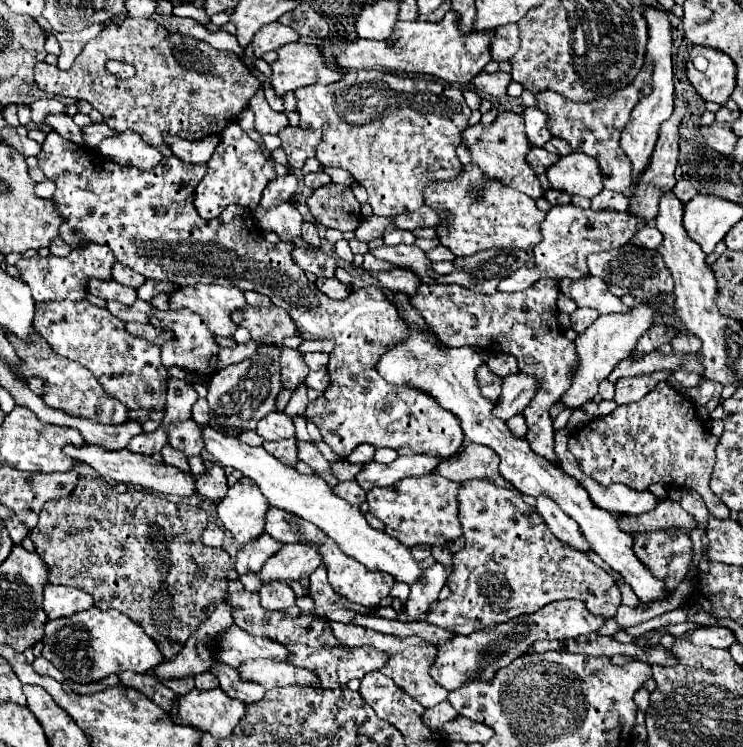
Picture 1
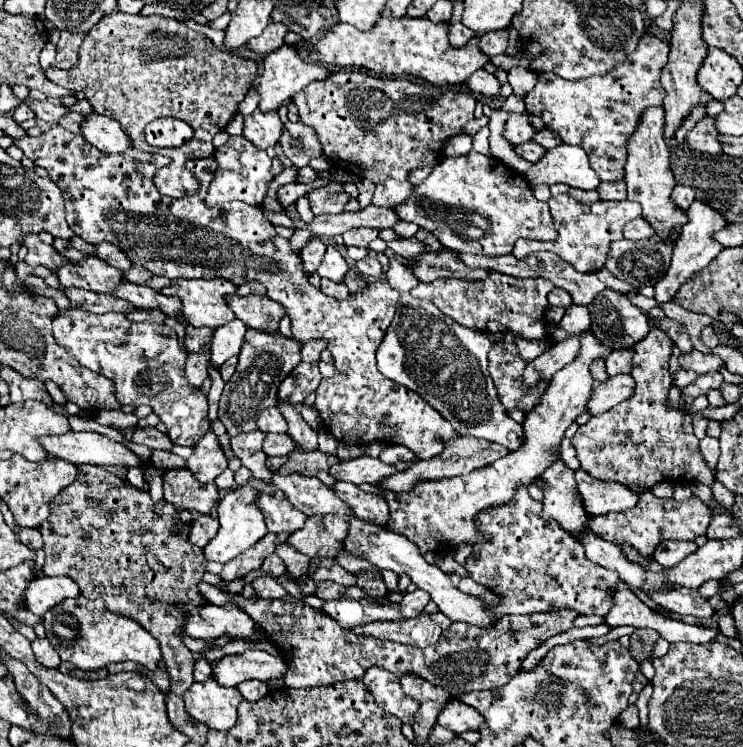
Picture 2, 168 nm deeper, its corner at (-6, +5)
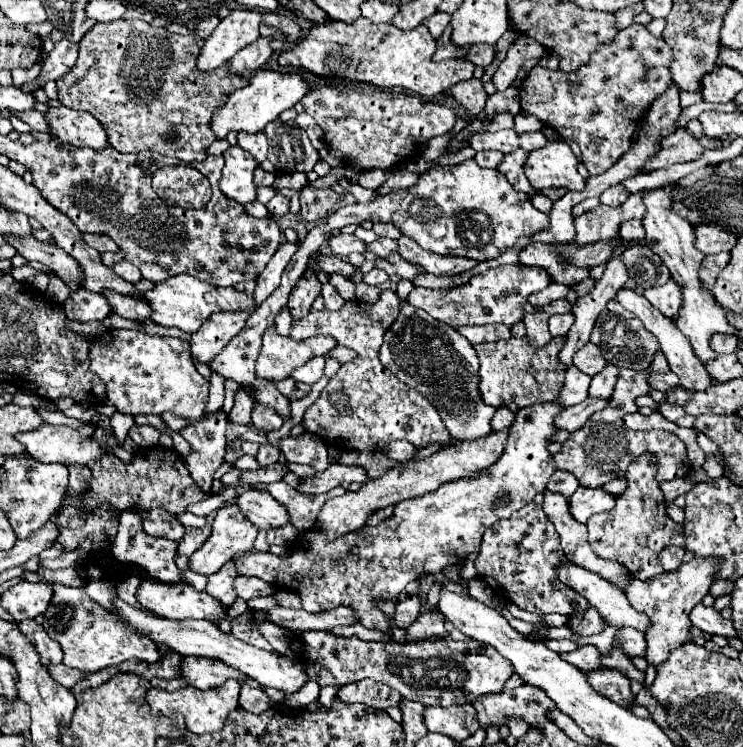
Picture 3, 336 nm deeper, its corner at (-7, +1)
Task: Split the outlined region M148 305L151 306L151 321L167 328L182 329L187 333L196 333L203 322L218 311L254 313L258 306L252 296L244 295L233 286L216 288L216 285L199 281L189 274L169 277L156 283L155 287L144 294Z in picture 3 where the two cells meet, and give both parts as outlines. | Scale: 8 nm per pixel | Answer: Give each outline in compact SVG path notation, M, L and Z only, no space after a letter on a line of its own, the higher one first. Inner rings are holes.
M189 274L176 275L156 283L153 289L147 290L144 294L148 305L153 309L150 315L151 321L167 328L182 329L189 334L196 333L203 322L211 317L211 314L220 311L216 305L206 301L206 293L215 289L216 285L199 281Z
M233 286L216 288L206 293L206 301L223 311L245 312L248 315L258 309L252 296L240 293Z

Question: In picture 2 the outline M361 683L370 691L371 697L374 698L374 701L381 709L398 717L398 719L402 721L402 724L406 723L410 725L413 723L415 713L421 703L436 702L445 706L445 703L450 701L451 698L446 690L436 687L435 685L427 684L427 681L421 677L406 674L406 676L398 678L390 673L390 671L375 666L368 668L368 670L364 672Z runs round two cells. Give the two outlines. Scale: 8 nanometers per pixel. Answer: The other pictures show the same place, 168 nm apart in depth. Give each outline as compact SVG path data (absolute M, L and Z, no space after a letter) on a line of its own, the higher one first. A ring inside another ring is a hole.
M372 666L364 672L361 683L370 691L371 697L381 709L398 717L402 724L413 723L421 703L404 692L400 678L390 671Z
M406 674L400 678L400 683L404 692L418 703L436 702L445 706L445 703L451 698L446 690L427 684L426 680L418 676Z

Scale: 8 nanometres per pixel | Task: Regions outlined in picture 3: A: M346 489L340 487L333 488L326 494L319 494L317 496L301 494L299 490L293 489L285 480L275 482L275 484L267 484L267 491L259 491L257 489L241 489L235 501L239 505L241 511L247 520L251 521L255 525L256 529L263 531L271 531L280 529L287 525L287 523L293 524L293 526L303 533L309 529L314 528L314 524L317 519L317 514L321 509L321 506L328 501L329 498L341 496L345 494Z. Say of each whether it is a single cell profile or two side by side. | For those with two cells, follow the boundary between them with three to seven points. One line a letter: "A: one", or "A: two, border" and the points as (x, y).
A: two, border (268, 490), (274, 498), (286, 507), (290, 521)

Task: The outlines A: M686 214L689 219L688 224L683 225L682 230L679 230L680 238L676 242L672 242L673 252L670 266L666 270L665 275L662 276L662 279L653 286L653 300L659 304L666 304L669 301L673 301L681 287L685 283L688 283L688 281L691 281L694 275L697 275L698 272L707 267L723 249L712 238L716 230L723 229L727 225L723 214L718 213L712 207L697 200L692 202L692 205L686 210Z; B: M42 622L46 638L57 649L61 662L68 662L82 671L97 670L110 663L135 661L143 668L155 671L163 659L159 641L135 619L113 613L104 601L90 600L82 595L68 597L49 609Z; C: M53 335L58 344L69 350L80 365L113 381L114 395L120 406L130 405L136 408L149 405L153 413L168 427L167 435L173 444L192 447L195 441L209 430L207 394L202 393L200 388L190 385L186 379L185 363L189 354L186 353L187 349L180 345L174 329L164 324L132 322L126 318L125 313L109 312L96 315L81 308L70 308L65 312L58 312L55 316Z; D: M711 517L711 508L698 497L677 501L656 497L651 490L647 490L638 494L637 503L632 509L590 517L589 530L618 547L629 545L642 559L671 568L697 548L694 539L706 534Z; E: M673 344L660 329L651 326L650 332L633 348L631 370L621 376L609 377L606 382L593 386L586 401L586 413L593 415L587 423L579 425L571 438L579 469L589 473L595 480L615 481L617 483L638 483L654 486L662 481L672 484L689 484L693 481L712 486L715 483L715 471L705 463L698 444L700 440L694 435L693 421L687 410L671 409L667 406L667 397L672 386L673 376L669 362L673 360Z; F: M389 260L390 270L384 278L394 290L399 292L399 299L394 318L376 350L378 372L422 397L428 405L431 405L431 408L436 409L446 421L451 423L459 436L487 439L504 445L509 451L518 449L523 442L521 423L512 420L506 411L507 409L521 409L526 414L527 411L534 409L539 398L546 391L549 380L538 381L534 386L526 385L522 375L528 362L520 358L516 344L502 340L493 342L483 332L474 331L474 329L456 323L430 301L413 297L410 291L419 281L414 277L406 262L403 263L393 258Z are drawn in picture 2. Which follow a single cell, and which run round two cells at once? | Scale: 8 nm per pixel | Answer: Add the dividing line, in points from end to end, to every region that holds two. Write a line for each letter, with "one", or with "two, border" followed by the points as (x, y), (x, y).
A: one
B: one
C: one
D: two, border (693, 541), (663, 540), (653, 551), (653, 559)
E: two, border (628, 374), (632, 377), (634, 384), (626, 398), (608, 410), (593, 415)
F: two, border (493, 342), (486, 355), (487, 371), (493, 382), (497, 398), (506, 409)

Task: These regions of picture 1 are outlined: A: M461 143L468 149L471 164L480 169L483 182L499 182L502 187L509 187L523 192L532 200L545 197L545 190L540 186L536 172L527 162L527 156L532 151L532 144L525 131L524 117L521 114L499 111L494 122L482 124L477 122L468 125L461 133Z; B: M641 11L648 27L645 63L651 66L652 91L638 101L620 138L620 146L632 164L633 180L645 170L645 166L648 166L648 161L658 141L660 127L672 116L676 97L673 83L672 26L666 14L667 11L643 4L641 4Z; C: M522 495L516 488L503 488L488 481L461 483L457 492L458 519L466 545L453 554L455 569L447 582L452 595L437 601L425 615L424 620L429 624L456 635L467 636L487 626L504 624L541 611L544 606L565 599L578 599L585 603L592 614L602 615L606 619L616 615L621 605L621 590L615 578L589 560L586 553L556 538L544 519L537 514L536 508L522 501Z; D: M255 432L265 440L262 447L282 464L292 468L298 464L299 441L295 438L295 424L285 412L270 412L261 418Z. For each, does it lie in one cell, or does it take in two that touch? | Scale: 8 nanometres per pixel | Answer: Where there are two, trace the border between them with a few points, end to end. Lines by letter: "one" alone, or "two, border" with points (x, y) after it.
A: one
B: one
C: one
D: two, border (294, 437), (279, 439), (265, 441)

